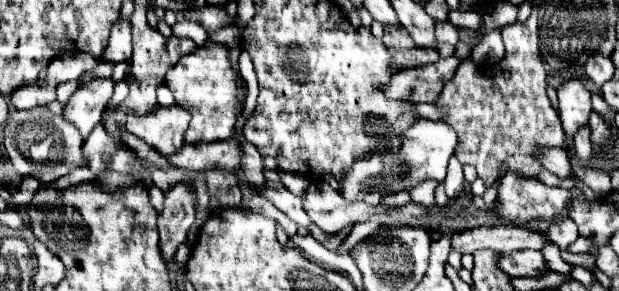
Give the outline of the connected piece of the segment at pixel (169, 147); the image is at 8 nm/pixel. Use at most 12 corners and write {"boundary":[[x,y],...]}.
{"boundary":[[179,106],[127,116],[125,128],[163,156],[183,146],[191,114]]}

